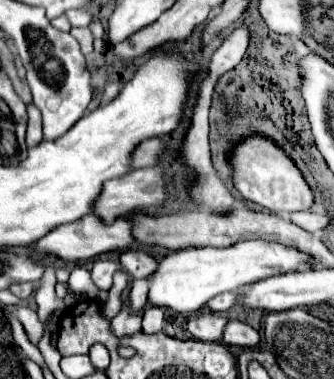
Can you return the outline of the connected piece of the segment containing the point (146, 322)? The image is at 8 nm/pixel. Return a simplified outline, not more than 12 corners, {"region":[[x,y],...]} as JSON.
{"region":[[147,307],[141,331],[151,335],[165,327],[165,311]]}

